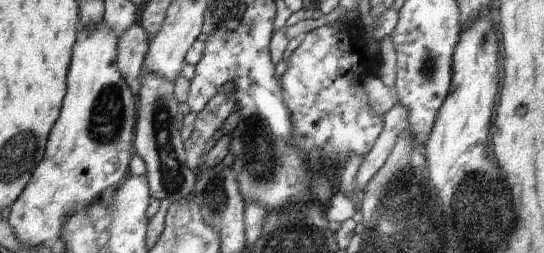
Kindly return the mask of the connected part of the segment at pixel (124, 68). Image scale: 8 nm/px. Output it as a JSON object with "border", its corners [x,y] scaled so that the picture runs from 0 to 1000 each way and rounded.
{"border":[[[244,91],[217,146],[217,273],[226,312],[237,336],[241,368],[252,387],[259,344],[259,273],[263,273],[267,213],[272,198],[270,130],[256,99]]]}

